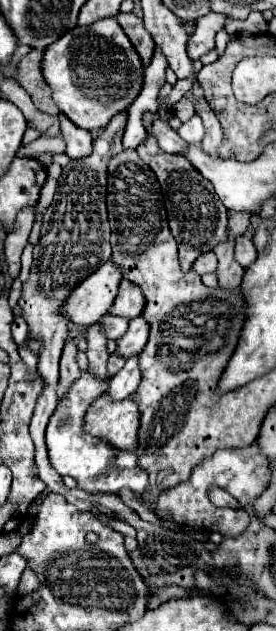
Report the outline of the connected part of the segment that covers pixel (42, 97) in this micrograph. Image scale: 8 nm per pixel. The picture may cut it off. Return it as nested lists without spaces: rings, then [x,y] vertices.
[[[33,49],[29,55],[25,55],[19,61],[19,71],[17,71],[17,79],[21,83],[21,87],[31,95],[33,103],[51,115],[57,115],[59,109],[51,97],[51,89],[45,83],[43,71],[41,71],[41,63],[43,63],[43,49]]]

